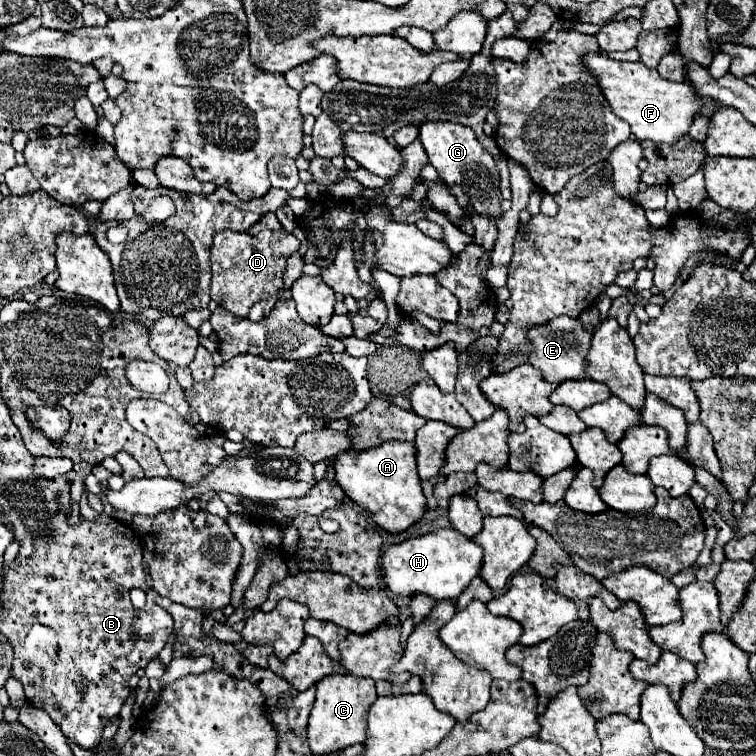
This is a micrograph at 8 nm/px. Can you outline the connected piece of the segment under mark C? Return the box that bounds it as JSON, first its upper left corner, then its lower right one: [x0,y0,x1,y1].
[308,675,376,755]

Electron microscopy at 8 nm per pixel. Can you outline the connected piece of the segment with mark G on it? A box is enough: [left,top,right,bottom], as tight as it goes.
[420,121,500,217]

